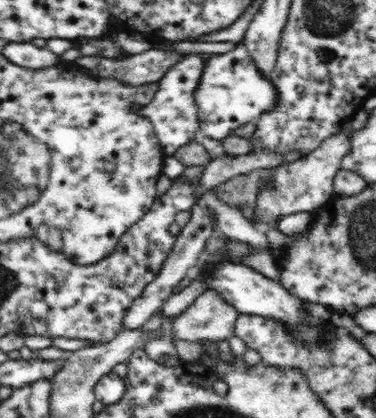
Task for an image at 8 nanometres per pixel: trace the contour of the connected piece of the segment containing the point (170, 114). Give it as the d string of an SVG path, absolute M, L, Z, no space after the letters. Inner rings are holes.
M197 54L183 56L174 66L171 66L165 75L158 81L155 97L149 105L137 109L139 116L150 120L152 128L160 141L161 147L168 152L195 140L199 128L199 112L195 104L195 93L200 80L204 61Z

